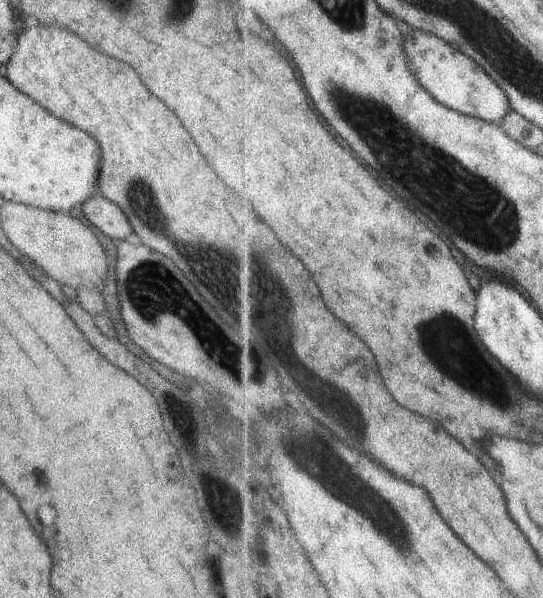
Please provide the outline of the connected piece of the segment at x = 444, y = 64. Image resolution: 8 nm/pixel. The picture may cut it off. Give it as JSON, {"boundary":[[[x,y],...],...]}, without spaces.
{"boundary":[[[415,28],[409,36],[405,36],[405,52],[419,82],[442,105],[499,124],[514,110],[506,92],[494,81],[489,72],[475,59],[454,47],[454,44],[442,39],[442,36]]]}

